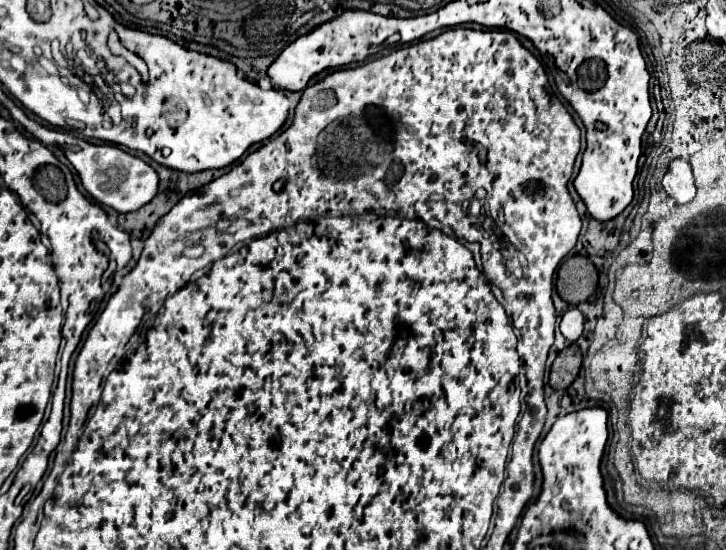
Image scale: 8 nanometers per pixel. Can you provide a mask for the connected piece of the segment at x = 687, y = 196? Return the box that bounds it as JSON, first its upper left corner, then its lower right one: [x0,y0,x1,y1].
[663,159,695,203]

